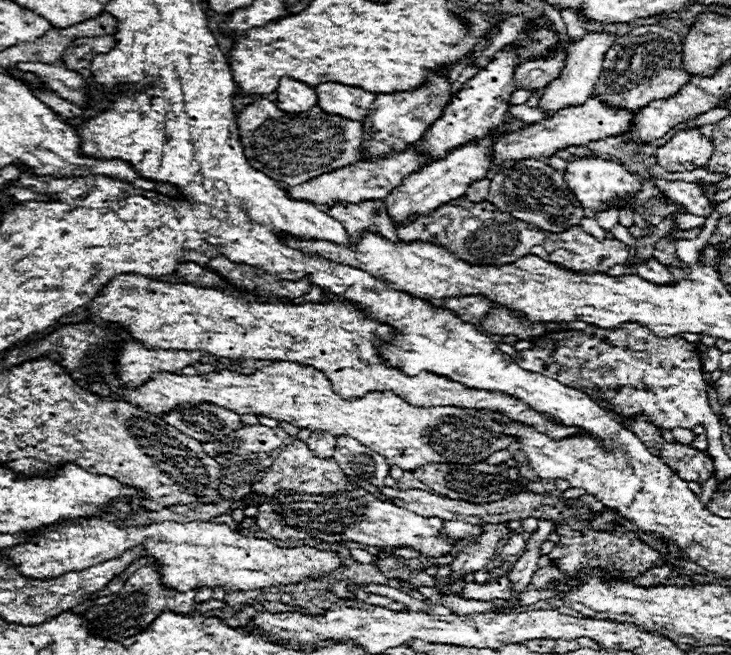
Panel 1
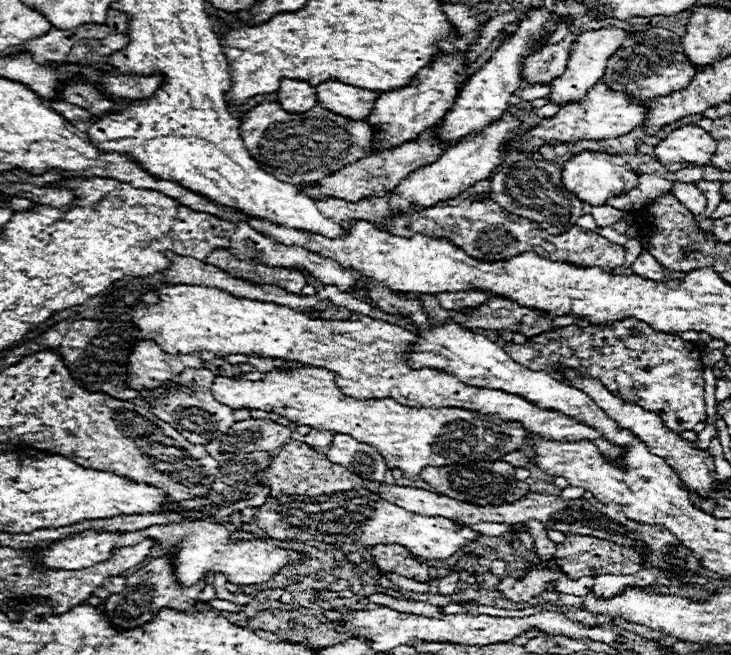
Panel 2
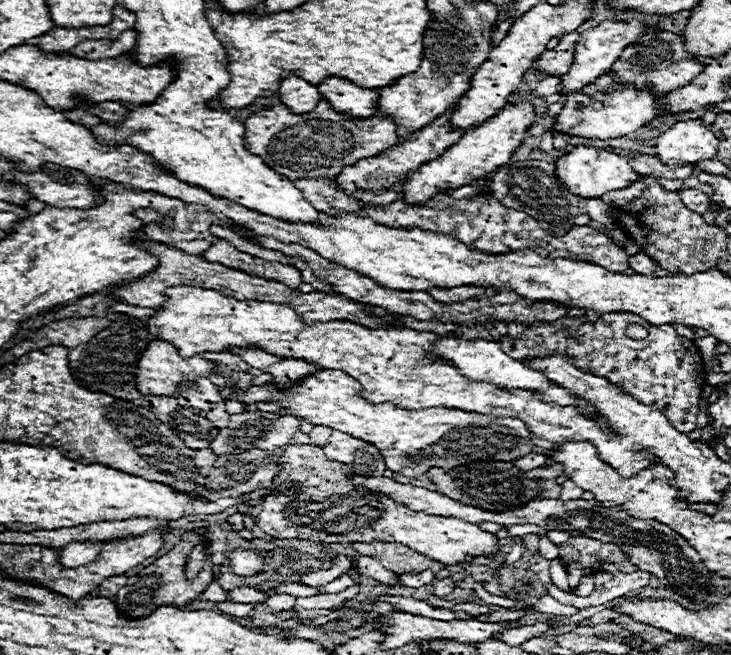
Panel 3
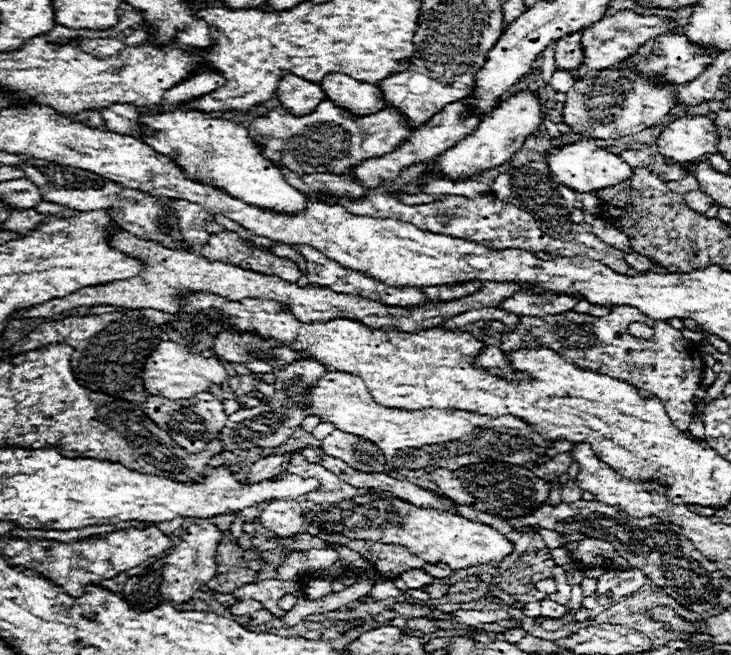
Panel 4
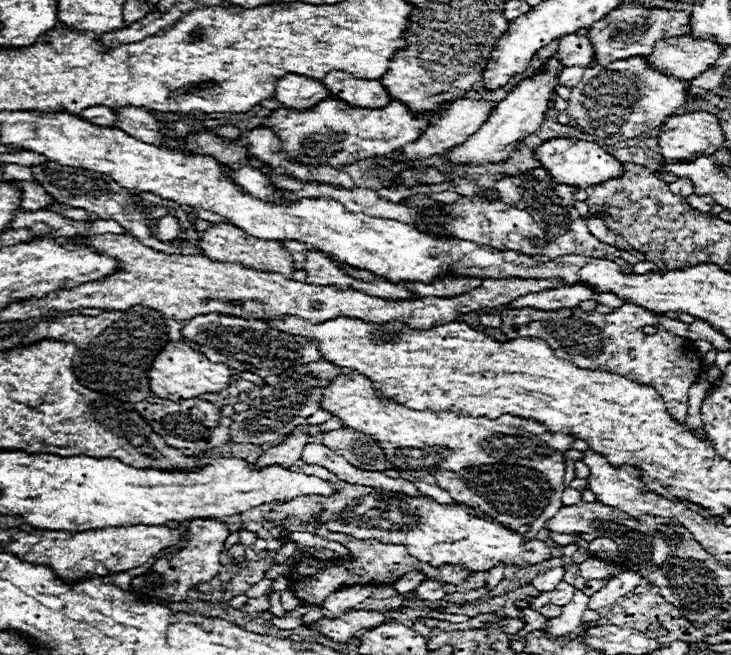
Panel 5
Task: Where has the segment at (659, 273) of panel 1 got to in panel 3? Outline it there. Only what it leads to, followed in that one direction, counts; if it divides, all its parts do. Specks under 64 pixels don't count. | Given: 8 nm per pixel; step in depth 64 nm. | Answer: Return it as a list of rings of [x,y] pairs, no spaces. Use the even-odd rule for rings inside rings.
[[[638,252],[638,254],[630,256],[628,262],[630,262],[630,268],[632,268],[634,272],[638,272],[638,274],[652,276],[652,274],[656,272],[656,262],[654,262],[648,254],[644,254],[644,252]]]

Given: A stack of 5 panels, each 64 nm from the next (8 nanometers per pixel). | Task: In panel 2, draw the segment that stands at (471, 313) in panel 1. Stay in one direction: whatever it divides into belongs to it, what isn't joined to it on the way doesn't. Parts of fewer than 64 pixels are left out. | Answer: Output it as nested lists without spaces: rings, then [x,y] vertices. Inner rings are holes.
[[[460,290],[448,294],[436,294],[436,300],[446,310],[462,310],[462,308],[478,308],[482,302],[488,300],[488,292],[482,290]]]

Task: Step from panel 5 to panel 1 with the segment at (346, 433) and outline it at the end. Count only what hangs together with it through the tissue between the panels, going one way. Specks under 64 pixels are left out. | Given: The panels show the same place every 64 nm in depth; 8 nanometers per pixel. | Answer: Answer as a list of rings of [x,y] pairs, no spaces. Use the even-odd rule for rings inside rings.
[[[350,436],[336,438],[336,448],[332,458],[348,476],[366,480],[374,486],[384,486],[384,478],[390,472],[390,466],[386,464],[384,456],[370,450],[368,446],[362,446]]]

